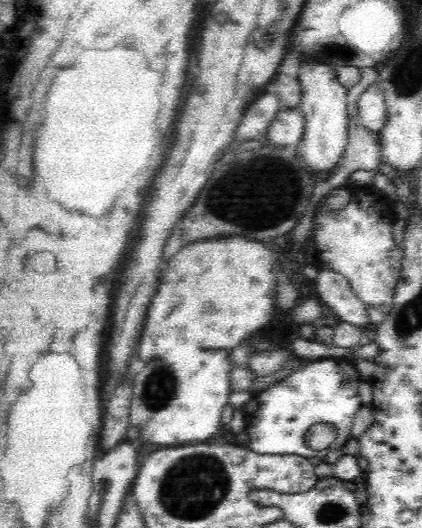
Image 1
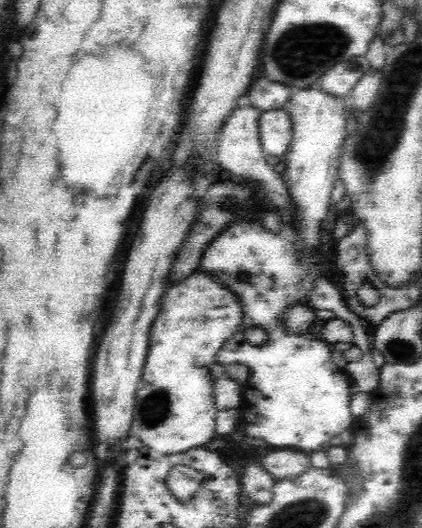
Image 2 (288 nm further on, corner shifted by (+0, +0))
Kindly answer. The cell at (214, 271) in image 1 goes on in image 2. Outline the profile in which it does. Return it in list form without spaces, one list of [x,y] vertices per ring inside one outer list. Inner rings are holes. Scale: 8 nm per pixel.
[[[194,272],[194,274],[190,274],[186,280],[182,280],[182,282],[176,282],[176,284],[172,284],[172,286],[168,286],[168,290],[166,290],[166,294],[164,294],[164,300],[162,300],[162,304],[160,304],[160,314],[156,316],[156,320],[154,320],[154,326],[152,326],[152,338],[150,338],[150,342],[152,342],[152,346],[150,346],[150,350],[148,350],[148,358],[146,358],[146,366],[144,366],[144,374],[142,374],[142,384],[144,386],[156,386],[156,390],[176,390],[178,386],[180,386],[180,382],[182,382],[182,378],[188,374],[188,372],[192,372],[192,370],[196,370],[196,368],[208,368],[208,372],[210,372],[210,366],[212,364],[220,364],[220,362],[216,362],[216,354],[222,350],[222,346],[224,346],[224,342],[228,342],[226,338],[232,338],[238,330],[240,330],[240,326],[244,324],[244,308],[242,308],[242,302],[240,302],[240,298],[226,286],[226,284],[218,284],[216,282],[218,278],[216,276],[208,276],[208,272]]]

